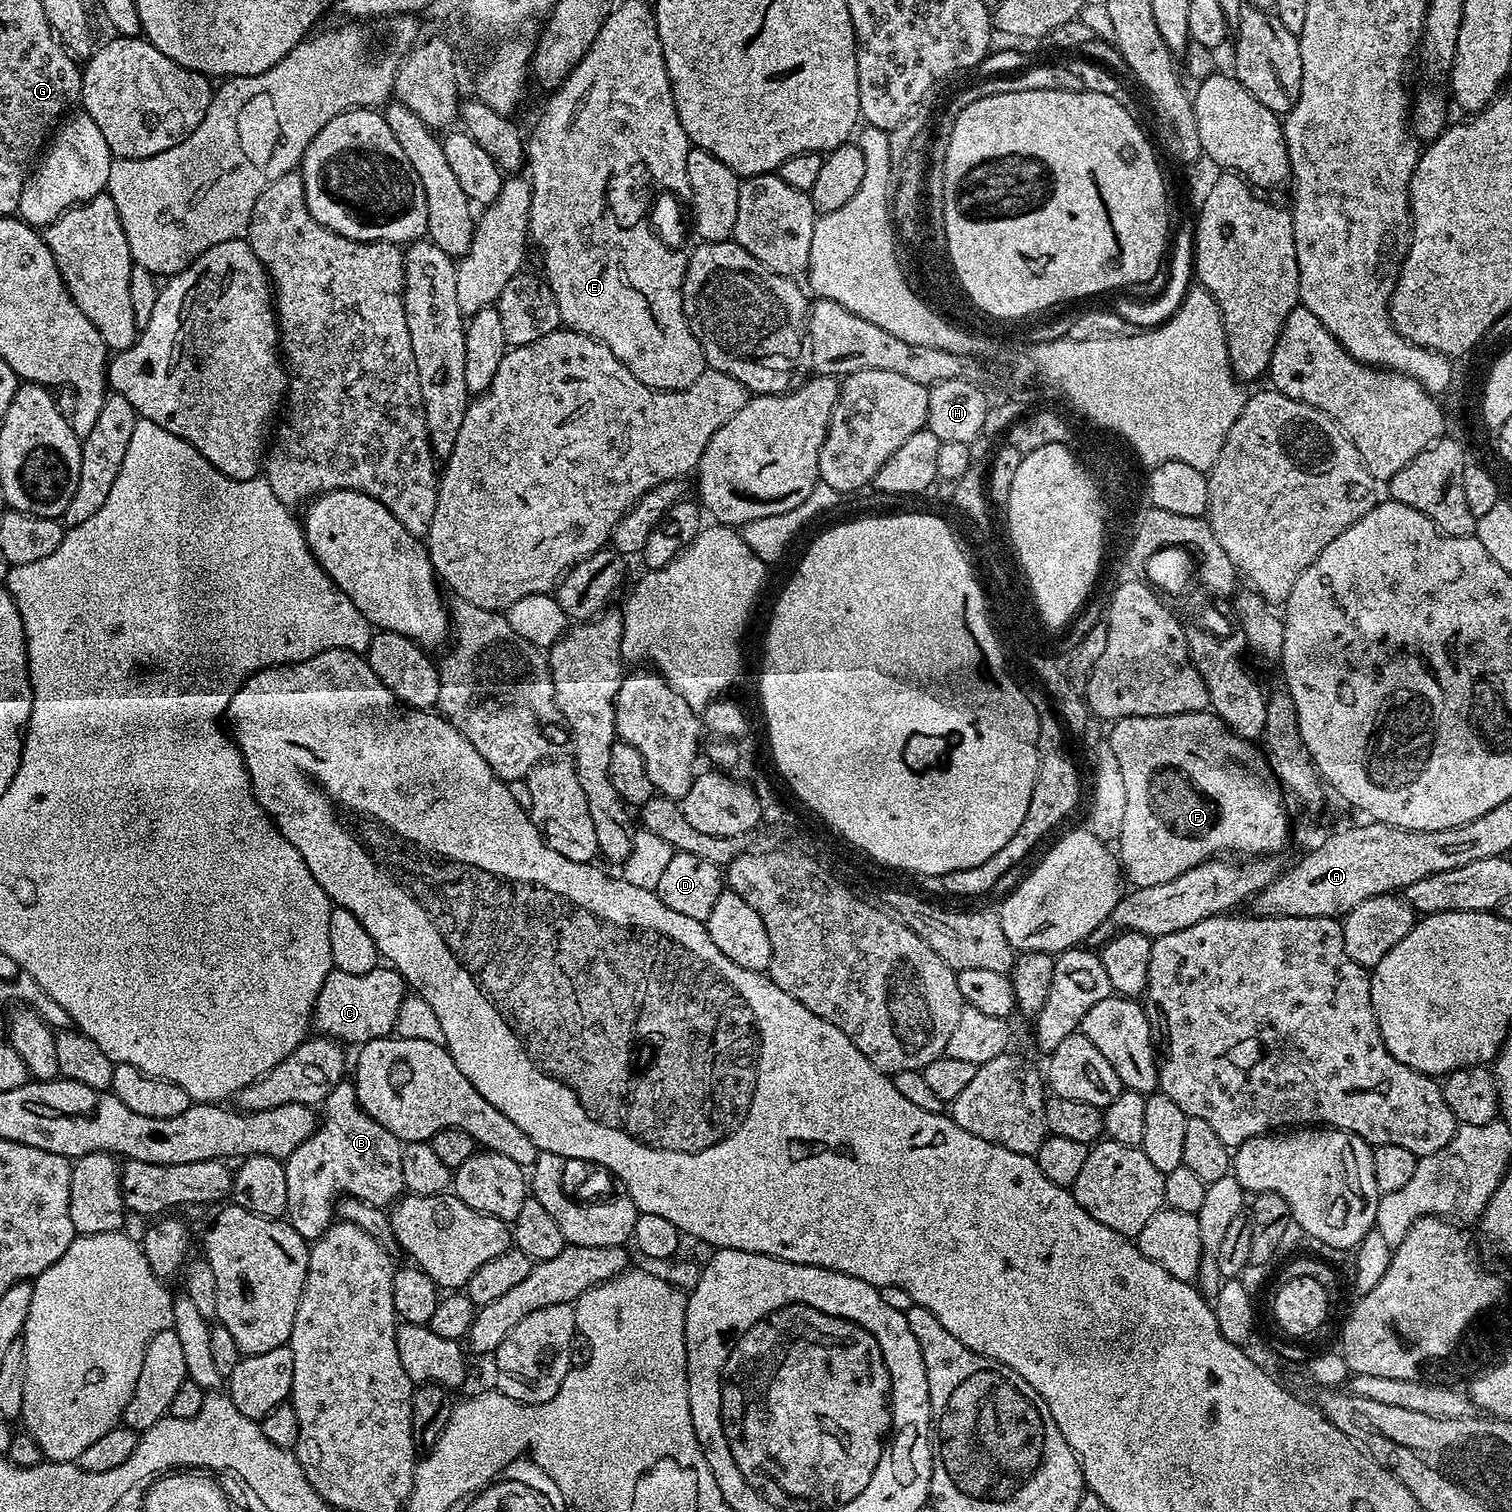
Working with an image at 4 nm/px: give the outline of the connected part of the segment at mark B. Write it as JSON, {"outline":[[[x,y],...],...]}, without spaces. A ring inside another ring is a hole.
{"outline":[[[351,1079],[341,1080],[334,1090],[322,1101],[322,1109],[318,1116],[318,1123],[314,1134],[294,1150],[284,1161],[286,1170],[286,1223],[306,1241],[318,1239],[328,1229],[328,1225],[334,1220],[334,1205],[339,1197],[353,1196],[362,1202],[368,1202],[378,1208],[391,1206],[400,1199],[405,1191],[402,1182],[402,1150],[404,1144],[386,1130],[370,1114],[366,1114],[361,1108],[356,1097],[356,1086]]]}

